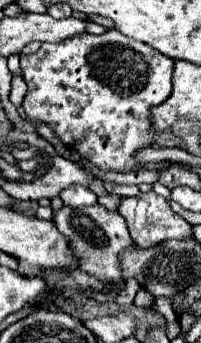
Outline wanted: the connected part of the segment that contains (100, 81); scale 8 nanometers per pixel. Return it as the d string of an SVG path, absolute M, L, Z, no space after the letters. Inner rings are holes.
M112 29L102 35L82 33L60 43L42 43L36 53L22 55L20 65L28 85L24 113L30 119L48 123L70 149L76 149L96 167L120 173L132 171L136 165L134 153L142 147L148 147L150 139L154 137L148 119L150 109L170 97L174 71L174 61L170 57L122 35L118 29Z

